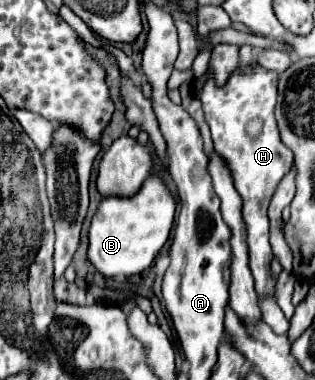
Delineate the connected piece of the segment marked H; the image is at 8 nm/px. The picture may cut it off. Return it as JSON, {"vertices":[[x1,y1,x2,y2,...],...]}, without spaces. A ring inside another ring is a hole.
{"vertices":[[253,66,253,70,249,72,241,72,237,68,227,80,227,84,217,86,213,80,207,80,199,92,199,100,203,102,203,110,205,110,205,120,211,128,213,146,229,162,235,188,243,198,243,222,247,228,249,264,259,298,269,298,269,296,275,298,277,276,273,276,271,272,273,252,269,244,267,208,277,184,293,164,293,152,281,142,281,134,275,120,277,82,279,82,279,74,263,66],[253,118,259,118,263,124,257,136,251,136,247,132,247,124,251,124]]}

